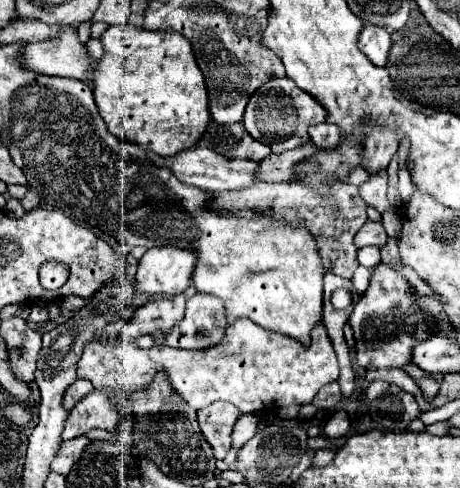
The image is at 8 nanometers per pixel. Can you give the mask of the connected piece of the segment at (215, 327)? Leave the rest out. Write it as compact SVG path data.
M196 293L186 301L186 315L182 323L172 329L166 335L166 345L180 349L208 349L216 343L222 341L224 329L226 329L226 315L224 315L224 303L218 297L206 295L206 293Z

